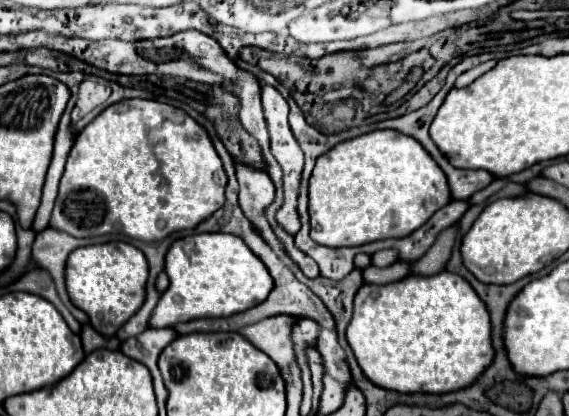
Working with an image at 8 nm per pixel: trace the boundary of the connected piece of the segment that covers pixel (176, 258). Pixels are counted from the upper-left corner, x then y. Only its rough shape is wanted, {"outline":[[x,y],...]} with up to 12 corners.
{"outline":[[242,238],[176,240],[152,328],[232,316],[274,280]]}

